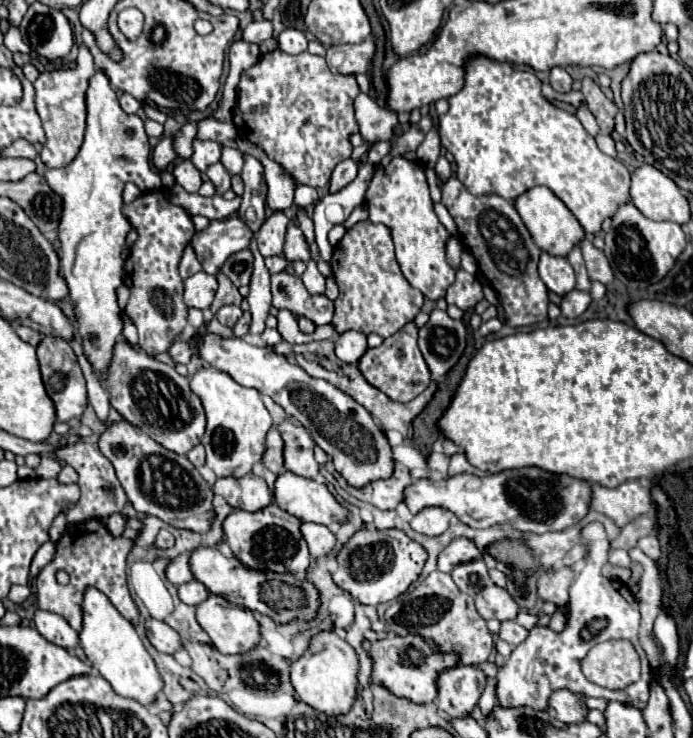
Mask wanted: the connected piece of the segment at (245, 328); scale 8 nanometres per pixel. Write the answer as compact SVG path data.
M243 312L243 316L237 320L237 324L233 326L233 336L237 338L245 338L249 332L249 324L251 324L251 314Z

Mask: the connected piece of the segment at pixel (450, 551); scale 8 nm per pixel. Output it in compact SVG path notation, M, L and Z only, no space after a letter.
M455 538L437 558L437 570L441 572L451 572L457 564L463 562L471 562L481 558L481 550L477 550L477 546L467 540L467 538Z

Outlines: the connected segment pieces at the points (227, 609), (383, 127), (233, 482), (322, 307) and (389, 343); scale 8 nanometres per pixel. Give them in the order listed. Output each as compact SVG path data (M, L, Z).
M217 594L197 606L197 622L223 654L243 654L257 646L259 624L251 610L239 608Z
M359 94L355 100L355 118L365 142L379 142L393 138L393 126L397 124L397 114L381 108L371 96Z
M259 476L241 478L217 478L213 486L215 496L223 496L225 502L239 510L261 510L271 502L271 490Z
M287 272L273 274L271 292L275 308L287 308L293 314L307 316L317 326L329 324L333 318L333 302L325 294L311 296L299 276L289 276Z
M407 322L401 330L397 330L391 338L385 338L381 346L369 348L357 362L357 368L361 370L363 378L387 394L393 402L409 402L415 396L419 396L431 382L431 372L427 362L421 356L421 350L417 346L417 332L419 328L415 322Z

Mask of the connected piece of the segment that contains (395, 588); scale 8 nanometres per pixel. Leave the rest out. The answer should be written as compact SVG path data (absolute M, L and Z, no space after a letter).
M361 528L337 552L337 570L333 572L333 582L361 604L377 606L403 594L421 574L425 560L427 552L423 546L413 542L401 530L371 532Z

